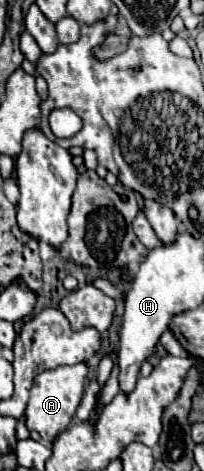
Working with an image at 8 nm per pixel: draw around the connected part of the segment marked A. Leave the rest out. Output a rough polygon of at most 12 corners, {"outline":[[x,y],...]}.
{"outline":[[88,364],[34,378],[26,424],[46,444],[82,400]]}

